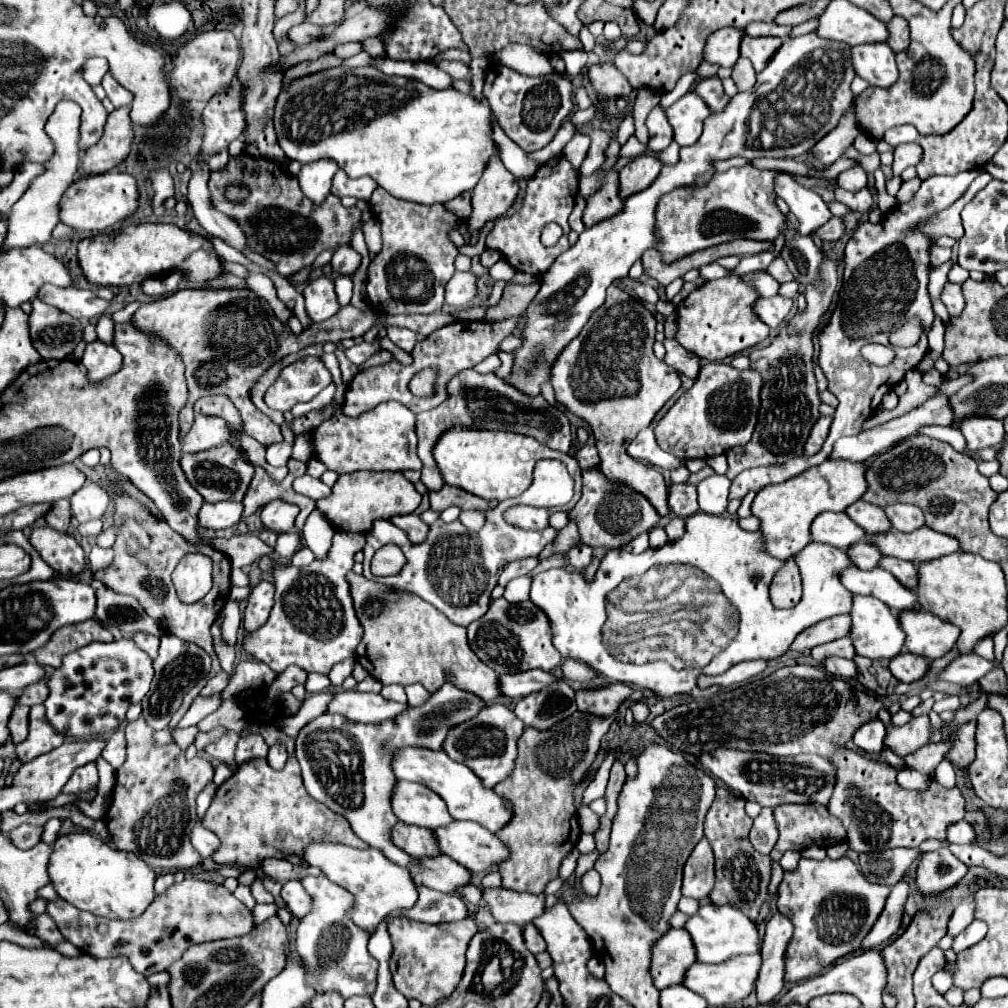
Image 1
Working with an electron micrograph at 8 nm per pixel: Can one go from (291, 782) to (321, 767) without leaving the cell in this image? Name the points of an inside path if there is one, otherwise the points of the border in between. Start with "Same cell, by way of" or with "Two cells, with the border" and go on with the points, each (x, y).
Two cells, with the border (295, 756), (302, 771), (303, 783), (307, 793), (317, 801), (327, 805), (331, 811), (345, 817)

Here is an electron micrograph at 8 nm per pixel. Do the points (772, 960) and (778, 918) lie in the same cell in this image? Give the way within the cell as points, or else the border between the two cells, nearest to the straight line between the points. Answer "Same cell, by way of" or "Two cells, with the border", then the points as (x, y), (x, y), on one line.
Same cell, by way of (774, 958)

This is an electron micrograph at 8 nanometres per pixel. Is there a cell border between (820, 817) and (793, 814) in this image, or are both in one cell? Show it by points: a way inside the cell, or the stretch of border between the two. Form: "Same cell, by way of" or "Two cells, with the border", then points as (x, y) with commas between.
Same cell, by way of (813, 824)

